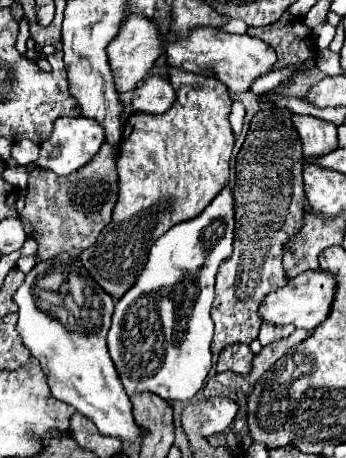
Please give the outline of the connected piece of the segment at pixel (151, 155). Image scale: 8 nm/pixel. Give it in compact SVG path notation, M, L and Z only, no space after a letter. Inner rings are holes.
M169 68L167 78L177 94L173 106L159 116L135 112L126 119L117 156L119 198L113 210L113 220L103 228L97 242L79 254L89 274L113 298L119 298L123 292L127 292L127 288L131 288L143 270L143 264L147 262L147 252L153 242L171 226L191 220L203 212L203 208L209 206L209 202L225 188L229 180L229 158L235 144L235 136L229 124L229 90L215 76L183 72L181 68Z

